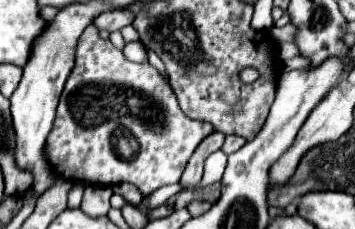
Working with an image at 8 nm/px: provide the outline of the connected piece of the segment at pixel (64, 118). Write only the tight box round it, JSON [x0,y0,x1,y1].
[46,26,210,196]

